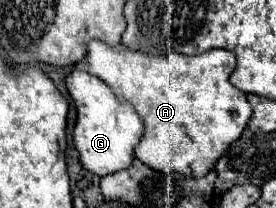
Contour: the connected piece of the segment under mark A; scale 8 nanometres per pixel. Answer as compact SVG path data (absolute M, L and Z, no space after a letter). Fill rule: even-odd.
M92 38L84 58L86 72L104 80L116 96L130 102L144 120L144 136L136 146L136 158L154 170L204 176L226 148L238 140L252 114L246 94L234 88L228 78L236 56L214 48L198 56L168 54L152 56L124 44L108 44Z

